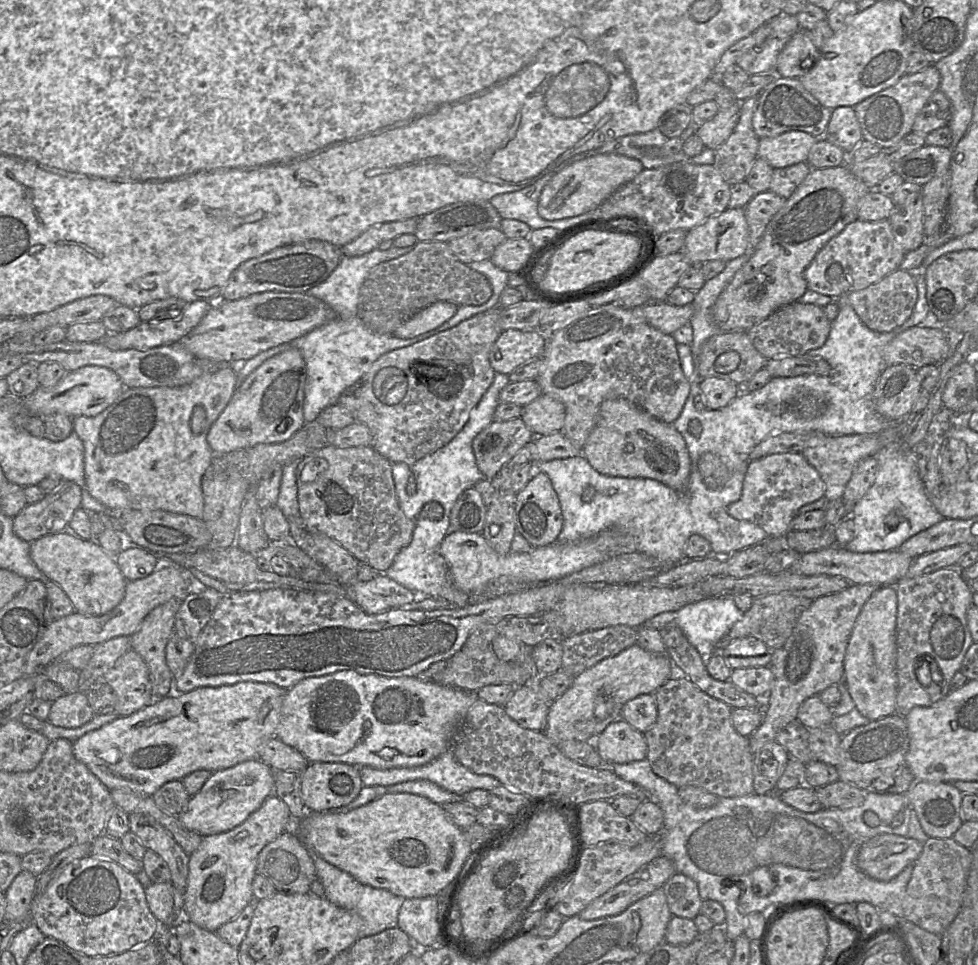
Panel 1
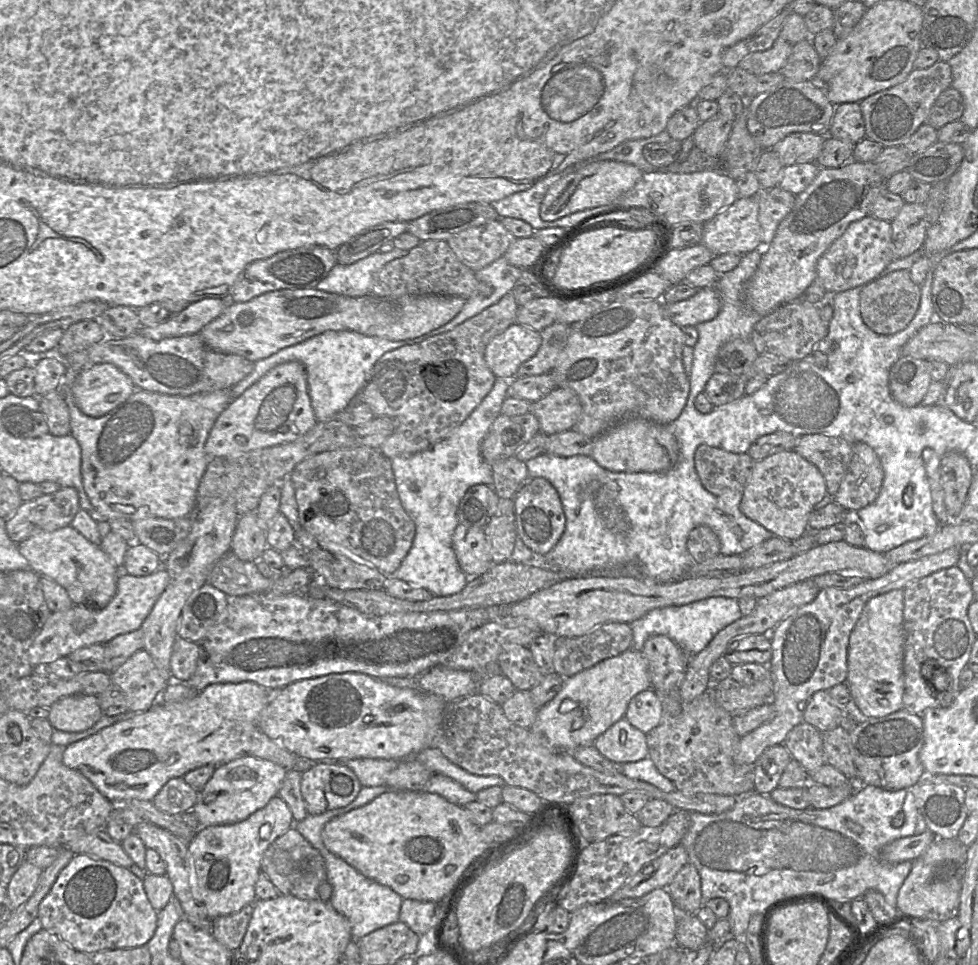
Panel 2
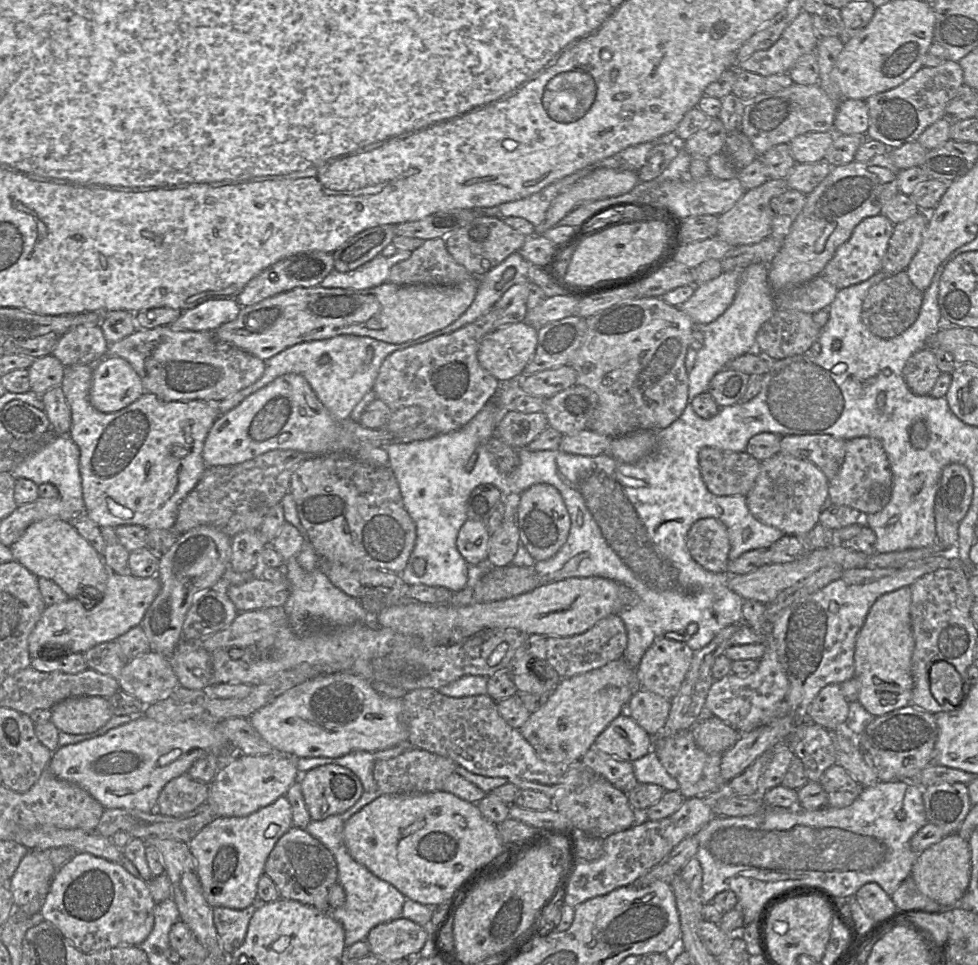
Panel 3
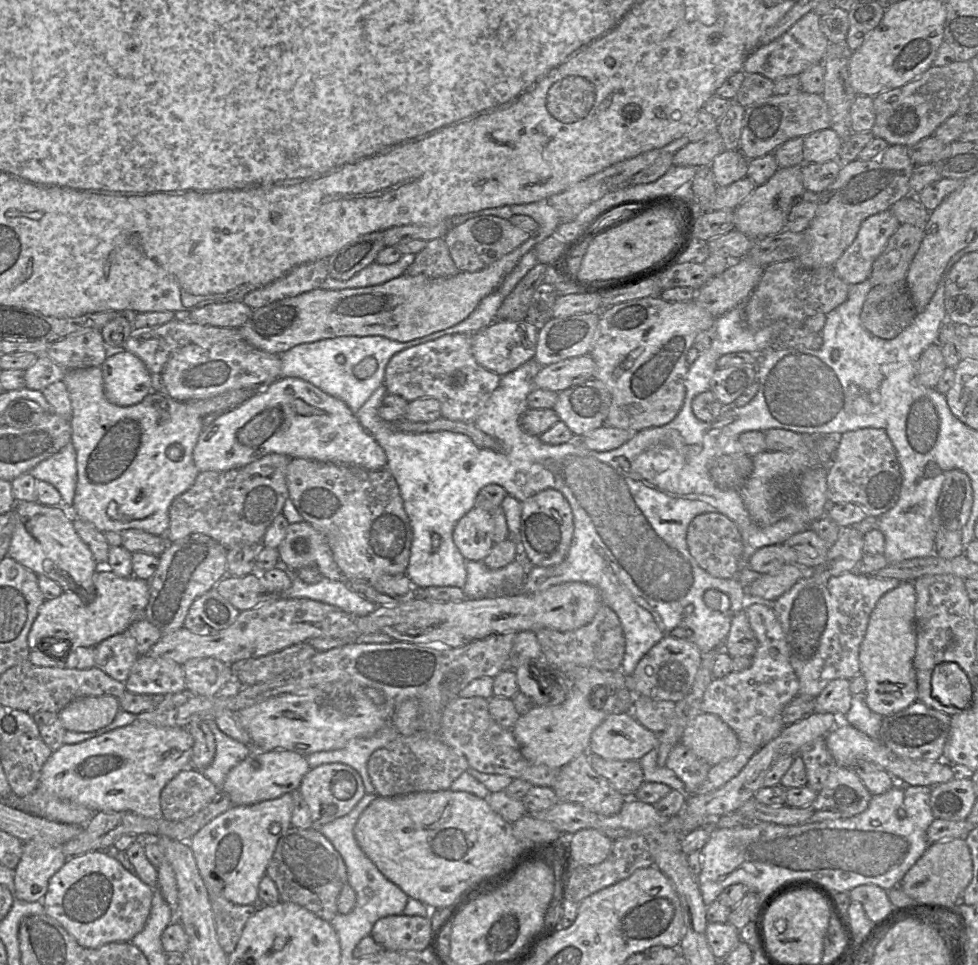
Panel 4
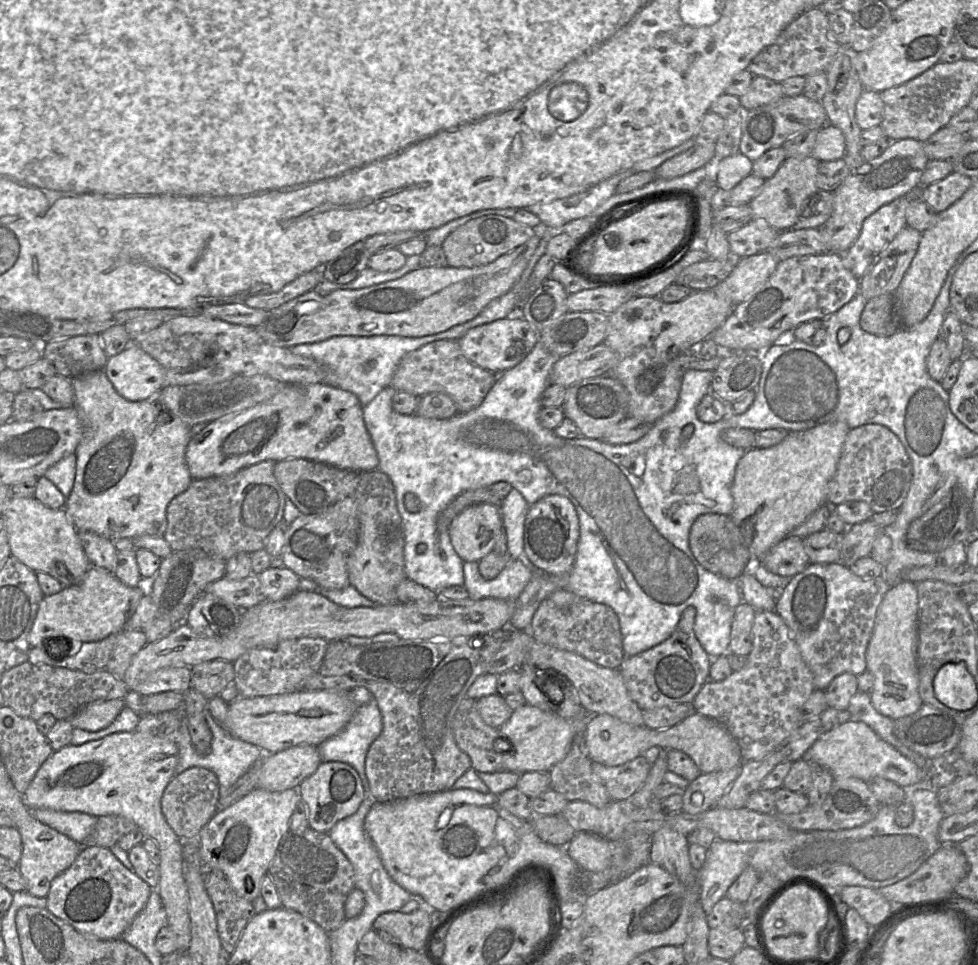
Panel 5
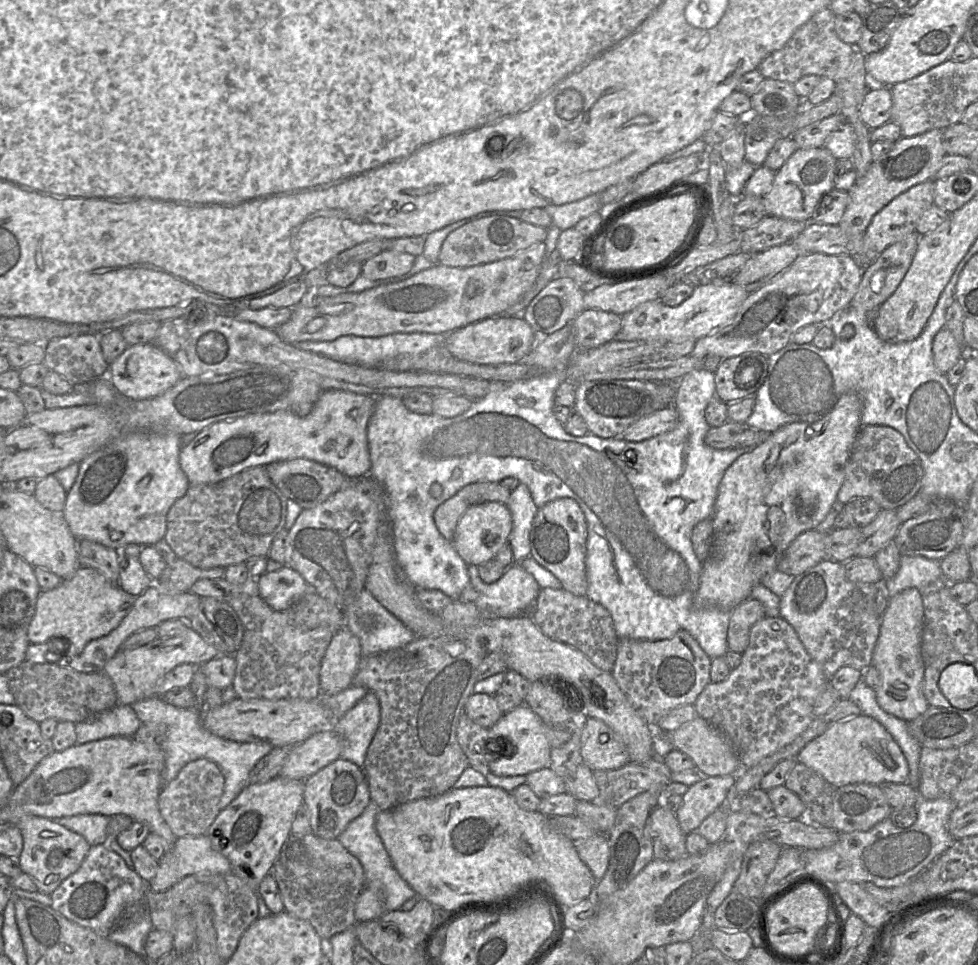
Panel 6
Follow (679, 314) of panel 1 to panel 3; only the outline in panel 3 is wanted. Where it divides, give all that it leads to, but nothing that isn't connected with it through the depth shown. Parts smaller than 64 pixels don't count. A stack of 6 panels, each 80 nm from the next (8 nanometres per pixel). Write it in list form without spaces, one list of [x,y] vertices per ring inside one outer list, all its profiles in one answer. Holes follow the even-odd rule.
[[[723,271],[718,277],[695,285],[693,295],[679,309],[697,325],[716,320],[733,302],[739,277],[740,271]]]

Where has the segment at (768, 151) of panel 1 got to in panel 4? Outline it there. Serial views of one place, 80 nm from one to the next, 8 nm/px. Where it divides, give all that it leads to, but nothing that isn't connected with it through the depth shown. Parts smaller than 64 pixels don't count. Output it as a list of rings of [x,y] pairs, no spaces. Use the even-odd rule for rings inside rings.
[[[832,129],[815,131],[804,137],[804,163],[824,163],[837,160],[842,139]]]

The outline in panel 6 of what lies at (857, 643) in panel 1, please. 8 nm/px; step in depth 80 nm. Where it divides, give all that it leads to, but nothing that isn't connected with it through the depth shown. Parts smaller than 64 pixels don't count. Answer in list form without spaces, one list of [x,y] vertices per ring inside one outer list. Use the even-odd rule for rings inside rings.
[[[907,588],[888,600],[880,621],[879,637],[873,650],[871,665],[881,675],[881,685],[875,690],[879,706],[887,713],[910,722],[929,707],[923,693],[924,662],[921,639],[924,606],[921,592]]]

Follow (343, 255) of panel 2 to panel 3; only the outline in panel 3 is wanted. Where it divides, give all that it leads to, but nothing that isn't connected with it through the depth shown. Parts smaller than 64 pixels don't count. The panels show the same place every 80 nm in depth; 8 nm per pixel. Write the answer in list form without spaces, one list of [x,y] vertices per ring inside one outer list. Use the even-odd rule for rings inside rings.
[[[379,225],[350,238],[332,253],[334,270],[350,272],[380,255],[396,236],[397,225]]]

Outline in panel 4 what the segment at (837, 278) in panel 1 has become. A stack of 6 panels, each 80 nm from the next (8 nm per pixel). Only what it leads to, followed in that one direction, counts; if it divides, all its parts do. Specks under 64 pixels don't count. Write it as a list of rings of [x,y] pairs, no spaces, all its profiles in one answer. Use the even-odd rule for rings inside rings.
[[[890,210],[866,218],[853,243],[833,265],[837,276],[848,285],[869,279],[874,261],[899,227],[899,221]]]

